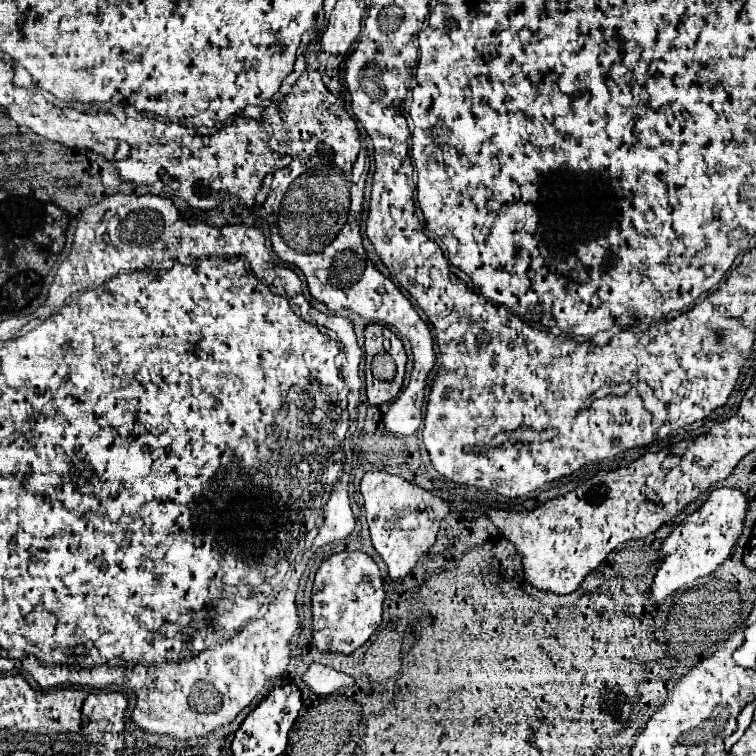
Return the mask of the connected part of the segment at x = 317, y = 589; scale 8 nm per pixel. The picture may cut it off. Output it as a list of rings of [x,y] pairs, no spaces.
[[[339,552],[327,558],[313,586],[313,638],[323,652],[351,654],[363,646],[381,624],[385,588],[379,566],[363,552]]]

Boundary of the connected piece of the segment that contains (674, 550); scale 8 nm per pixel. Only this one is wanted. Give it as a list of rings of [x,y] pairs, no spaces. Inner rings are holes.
[[[717,488],[709,494],[705,504],[687,518],[687,522],[675,524],[673,532],[669,534],[669,538],[663,542],[661,548],[663,560],[659,564],[655,582],[651,586],[651,598],[655,598],[657,602],[665,600],[685,584],[691,584],[697,578],[711,574],[719,564],[723,564],[731,556],[739,536],[743,534],[747,510],[749,510],[749,502],[745,492]]]

